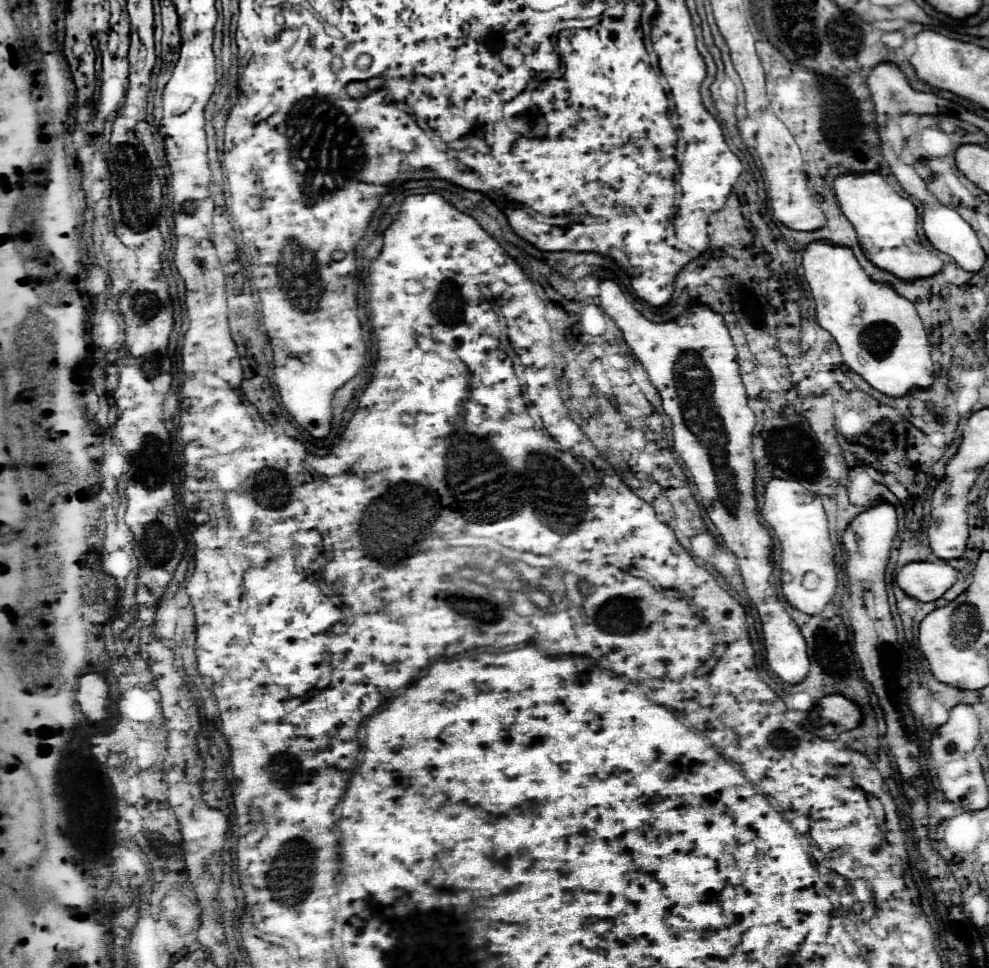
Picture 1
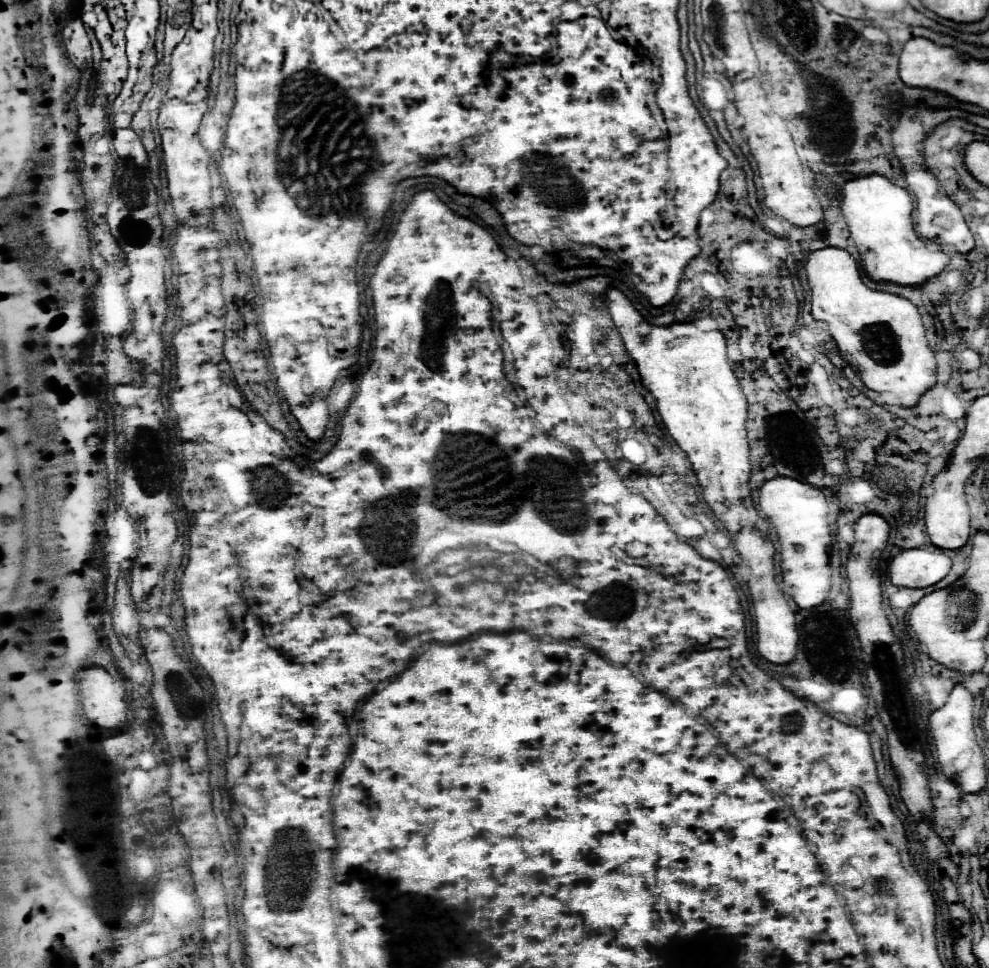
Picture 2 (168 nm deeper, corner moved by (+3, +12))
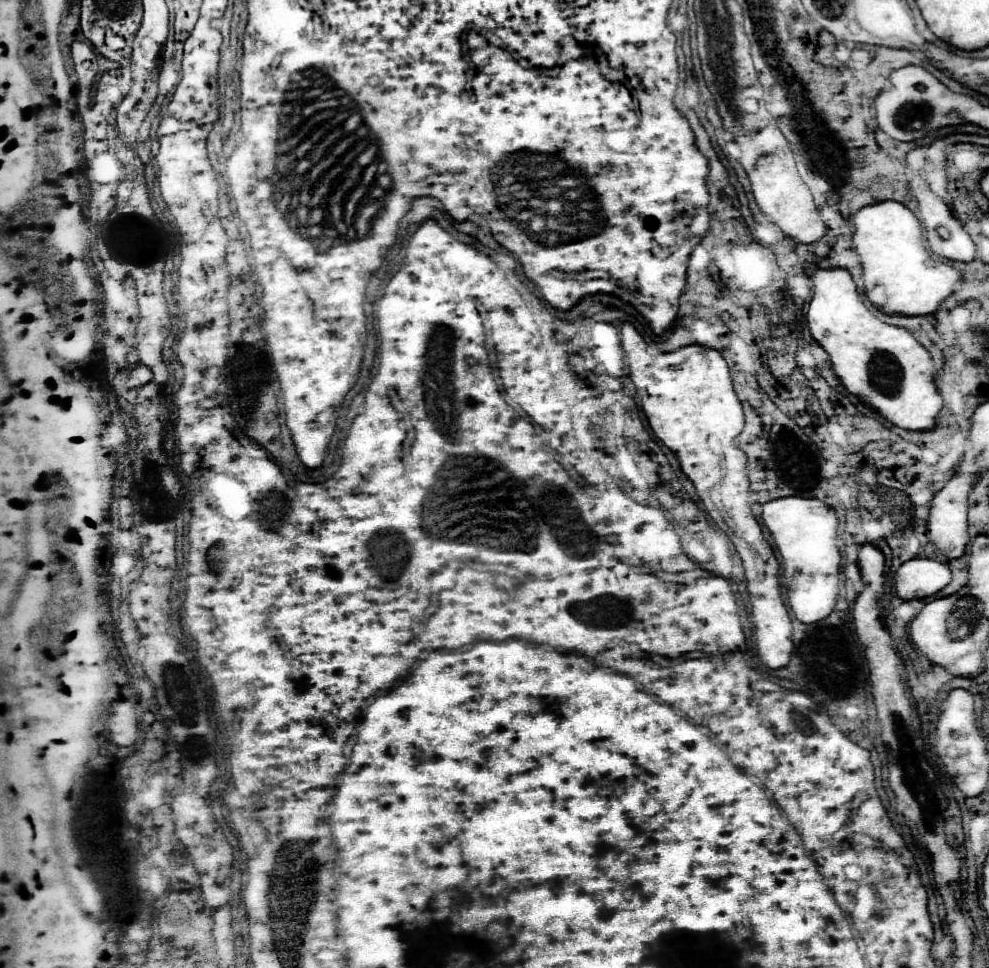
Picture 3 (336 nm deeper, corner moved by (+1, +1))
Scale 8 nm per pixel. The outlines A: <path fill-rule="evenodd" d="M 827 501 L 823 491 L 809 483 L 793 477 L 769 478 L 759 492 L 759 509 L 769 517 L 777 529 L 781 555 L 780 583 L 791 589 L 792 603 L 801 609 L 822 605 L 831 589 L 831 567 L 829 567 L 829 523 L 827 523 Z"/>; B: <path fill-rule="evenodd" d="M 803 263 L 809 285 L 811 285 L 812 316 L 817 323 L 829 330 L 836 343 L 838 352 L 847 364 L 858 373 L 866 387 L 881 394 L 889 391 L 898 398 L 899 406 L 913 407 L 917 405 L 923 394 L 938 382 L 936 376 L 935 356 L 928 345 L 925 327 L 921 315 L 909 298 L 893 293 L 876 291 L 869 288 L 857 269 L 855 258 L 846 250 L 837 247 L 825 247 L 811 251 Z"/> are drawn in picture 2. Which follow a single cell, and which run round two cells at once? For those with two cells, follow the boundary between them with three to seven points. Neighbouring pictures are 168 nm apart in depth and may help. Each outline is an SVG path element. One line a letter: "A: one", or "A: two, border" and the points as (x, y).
A: one
B: one

